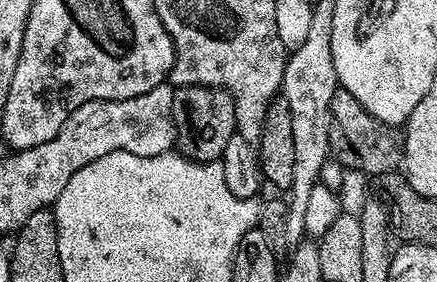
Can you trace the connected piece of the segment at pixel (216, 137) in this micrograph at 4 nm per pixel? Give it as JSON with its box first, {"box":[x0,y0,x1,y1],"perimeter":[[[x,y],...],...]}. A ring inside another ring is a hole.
{"box":[173,84,236,161],"perimeter":[[[187,84],[178,87],[173,93],[173,121],[177,127],[177,143],[181,155],[190,160],[215,160],[220,161],[223,150],[236,133],[235,102],[226,88],[213,88],[210,84]]]}

